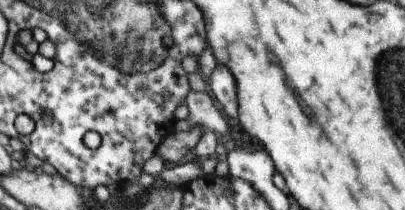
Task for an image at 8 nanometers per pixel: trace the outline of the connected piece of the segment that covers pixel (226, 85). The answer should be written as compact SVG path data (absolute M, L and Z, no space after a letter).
M218 65L207 83L210 85L214 99L223 111L230 117L238 117L237 81L235 81L233 73L225 65Z

